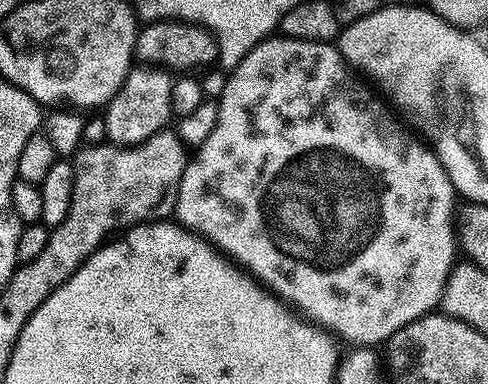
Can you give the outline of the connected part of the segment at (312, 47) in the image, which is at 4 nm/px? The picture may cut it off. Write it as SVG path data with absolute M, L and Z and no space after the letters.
M284 35L268 37L266 41L259 42L259 44L257 44L257 46L254 47L252 51L250 51L250 53L247 54L247 56L245 56L244 59L228 74L227 87L223 87L223 95L217 101L215 127L212 129L211 135L207 135L207 139L196 150L197 157L190 156L188 158L185 170L183 171L183 179L179 183L179 191L177 192L177 208L175 210L176 220L183 228L188 229L190 233L196 233L198 237L209 242L214 249L224 254L228 260L240 266L249 277L256 279L274 297L280 299L285 305L296 310L305 321L316 325L318 329L325 330L326 333L332 335L334 338L340 339L342 342L344 342L343 340L350 341L350 346L380 346L380 341L381 344L388 342L389 337L395 335L395 331L407 327L407 323L415 323L415 319L425 317L427 314L434 312L434 310L442 304L442 297L445 293L445 286L449 281L449 274L455 268L455 262L458 260L458 258L456 259L457 253L459 255L458 234L455 232L455 214L459 209L459 206L457 207L457 201L459 202L457 188L451 183L451 179L447 175L443 163L439 163L436 152L434 152L434 150L430 148L416 132L410 131L404 124L401 126L400 123L402 124L398 114L394 112L394 110L390 108L390 106L386 104L386 102L382 100L382 98L378 96L378 94L374 92L374 90L370 88L356 72L354 72L351 66L345 61L344 55L341 54L341 51L337 48L336 44L328 41L304 41L303 39L295 39L294 37L287 37Z

